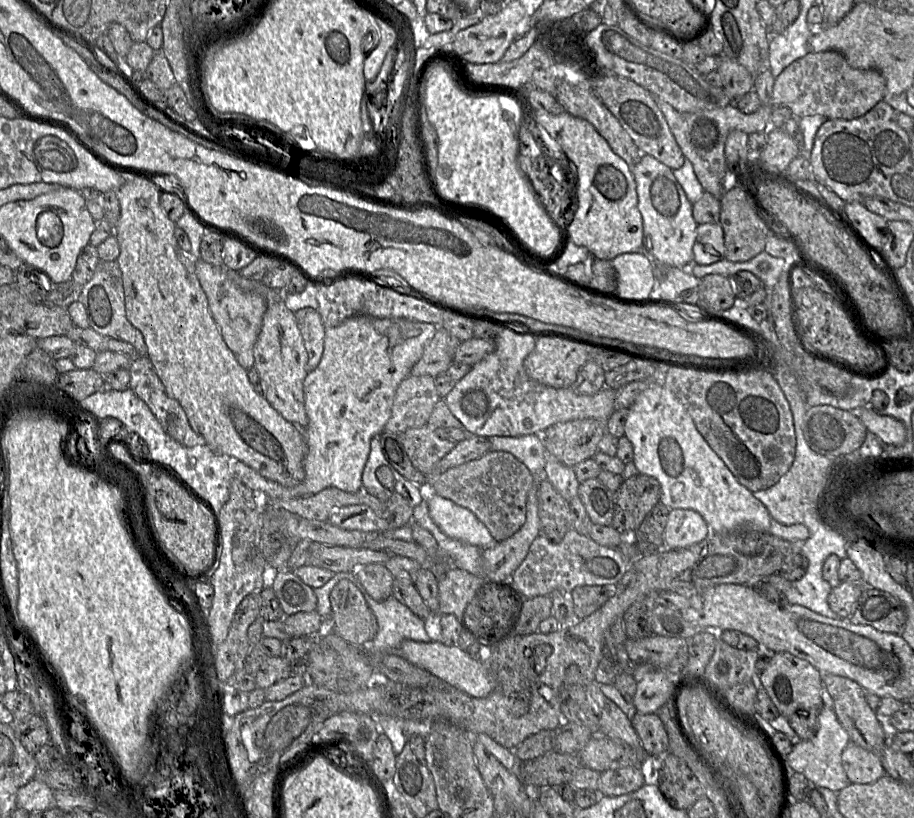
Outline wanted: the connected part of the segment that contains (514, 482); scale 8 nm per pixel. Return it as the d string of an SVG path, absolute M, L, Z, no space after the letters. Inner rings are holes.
M489 451L479 459L446 470L432 482L432 493L472 511L500 543L524 525L527 496L535 479L527 466L510 452Z

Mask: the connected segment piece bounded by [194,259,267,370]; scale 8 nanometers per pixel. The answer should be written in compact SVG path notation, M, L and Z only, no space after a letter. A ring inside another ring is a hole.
M194 259L195 273L204 290L210 313L217 324L223 340L238 363L246 370L254 366L253 347L267 310L266 300L240 289L227 275L225 266L215 266L202 259Z

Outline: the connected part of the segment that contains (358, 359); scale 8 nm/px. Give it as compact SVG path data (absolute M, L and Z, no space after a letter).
M353 316L340 325L325 329L324 350L318 366L307 373L303 382L305 411L308 424L302 429L307 453L304 458L304 480L296 486L283 486L269 480L242 461L232 461L233 477L239 478L261 499L287 500L308 497L328 487L354 493L362 487L362 472L370 454L371 439L381 434L391 416L393 398L399 384L410 375L438 326L399 318L378 319Z

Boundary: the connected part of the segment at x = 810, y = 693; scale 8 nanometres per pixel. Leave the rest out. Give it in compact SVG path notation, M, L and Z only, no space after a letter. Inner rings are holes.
M776 652L772 655L764 671L758 676L757 683L762 686L778 709L780 715L789 717L798 712L819 714L823 707L821 692L822 674L806 660L789 652Z

